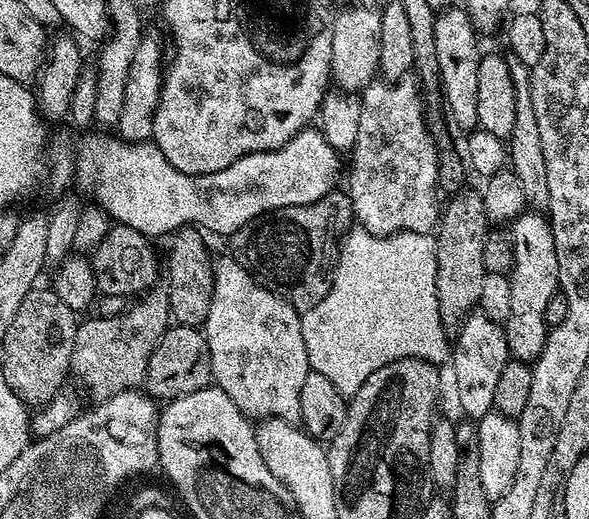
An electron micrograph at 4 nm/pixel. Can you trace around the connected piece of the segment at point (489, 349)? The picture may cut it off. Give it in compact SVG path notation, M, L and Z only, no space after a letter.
M473 314L460 325L458 335L460 337L457 340L455 337L450 352L450 369L456 379L456 400L468 415L465 417L479 418L493 411L498 380L510 361L505 329L484 315Z

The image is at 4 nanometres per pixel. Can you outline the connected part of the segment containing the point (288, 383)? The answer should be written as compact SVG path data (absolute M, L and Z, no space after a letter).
M225 254L224 257L217 259L214 264L214 294L210 302L210 314L202 326L204 337L208 339L210 346L210 366L212 367L212 379L215 387L220 388L226 394L230 394L230 402L238 406L245 416L256 422L265 420L285 420L291 424L296 424L300 419L300 407L302 406L302 386L306 386L306 378L309 374L308 355L306 354L306 342L302 342L302 322L301 313L297 312L296 307L283 296L275 293L270 288L265 288L256 277L250 275L245 268L240 265L231 255Z

